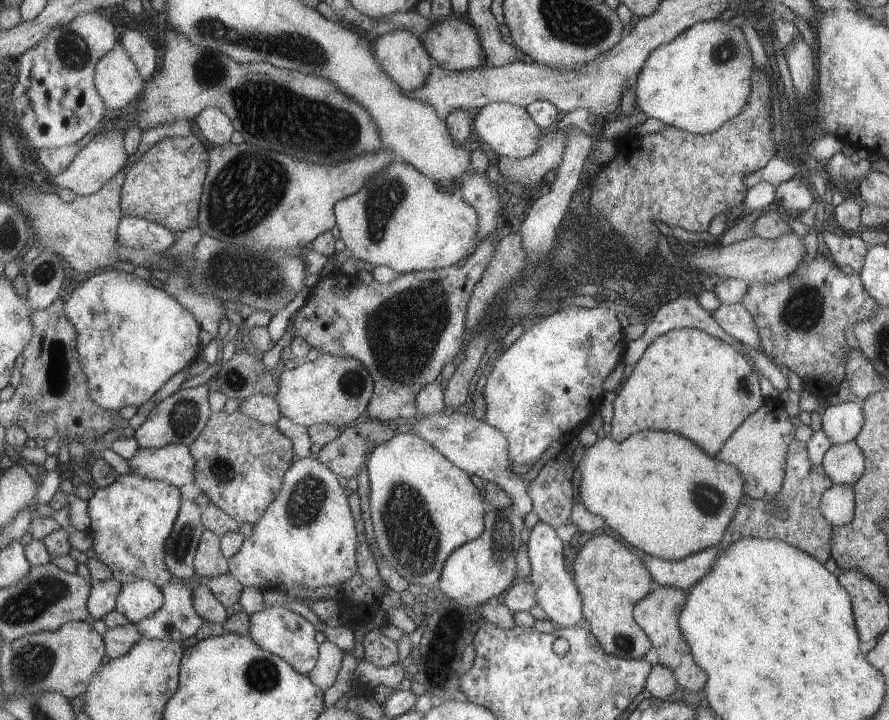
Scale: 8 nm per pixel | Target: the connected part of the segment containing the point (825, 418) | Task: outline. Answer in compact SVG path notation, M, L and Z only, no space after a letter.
M843 402L827 405L821 414L821 430L831 444L853 440L863 426L861 403Z

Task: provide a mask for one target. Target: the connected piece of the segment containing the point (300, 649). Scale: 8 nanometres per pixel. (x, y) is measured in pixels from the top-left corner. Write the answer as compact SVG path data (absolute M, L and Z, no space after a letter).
M273 604L264 606L256 613L251 613L248 622L247 636L261 650L280 656L301 674L307 675L315 666L315 660L317 660L317 642L313 640L315 628L306 619L303 620L299 614L293 614L292 611L281 607L279 604Z

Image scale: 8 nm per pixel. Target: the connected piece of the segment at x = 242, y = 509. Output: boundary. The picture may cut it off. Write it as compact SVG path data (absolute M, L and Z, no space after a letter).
M239 410L234 412L213 412L212 418L208 420L204 430L197 436L191 444L188 444L191 454L196 462L196 479L195 484L203 494L207 494L207 498L217 508L228 513L229 518L235 522L253 526L257 520L264 515L268 506L276 498L277 492L283 486L284 474L289 467L292 466L293 450L291 450L291 440L285 438L277 426L274 424L264 425L245 414L241 414Z

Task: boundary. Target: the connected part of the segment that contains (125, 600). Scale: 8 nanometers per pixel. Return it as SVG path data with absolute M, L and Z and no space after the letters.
M133 580L124 584L124 591L120 592L117 608L131 624L153 616L164 603L164 594L160 587L146 580Z

